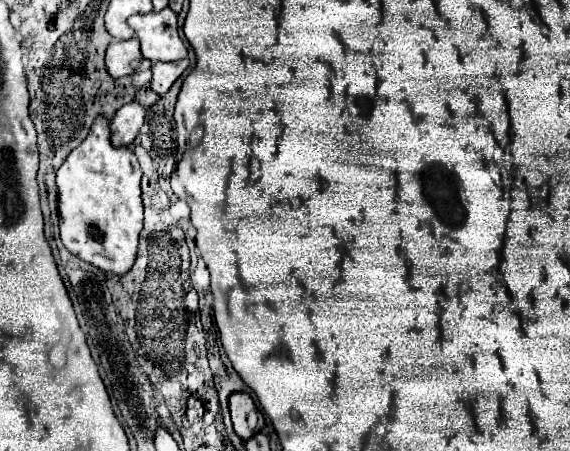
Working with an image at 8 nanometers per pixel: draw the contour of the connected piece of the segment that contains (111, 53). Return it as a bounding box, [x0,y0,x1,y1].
[105,37,151,77]

